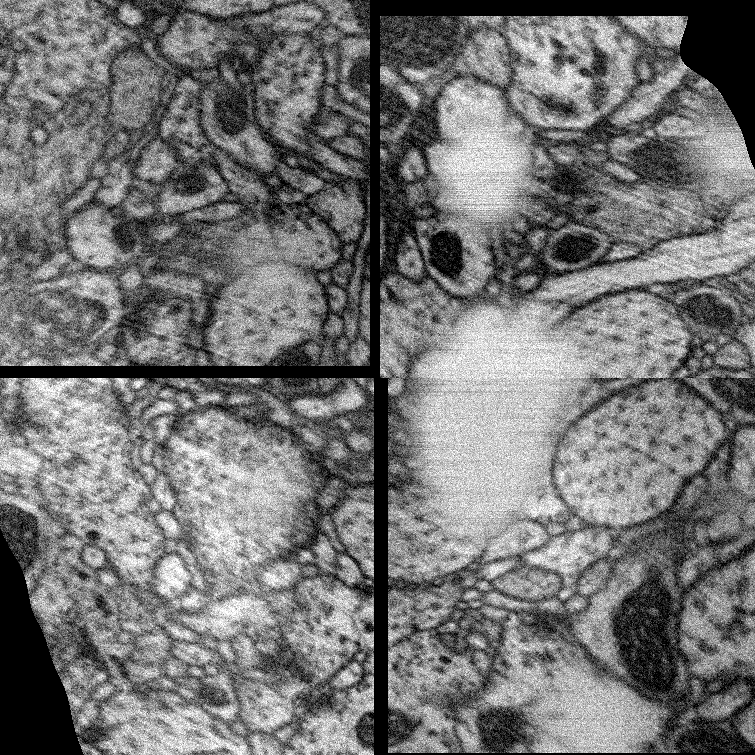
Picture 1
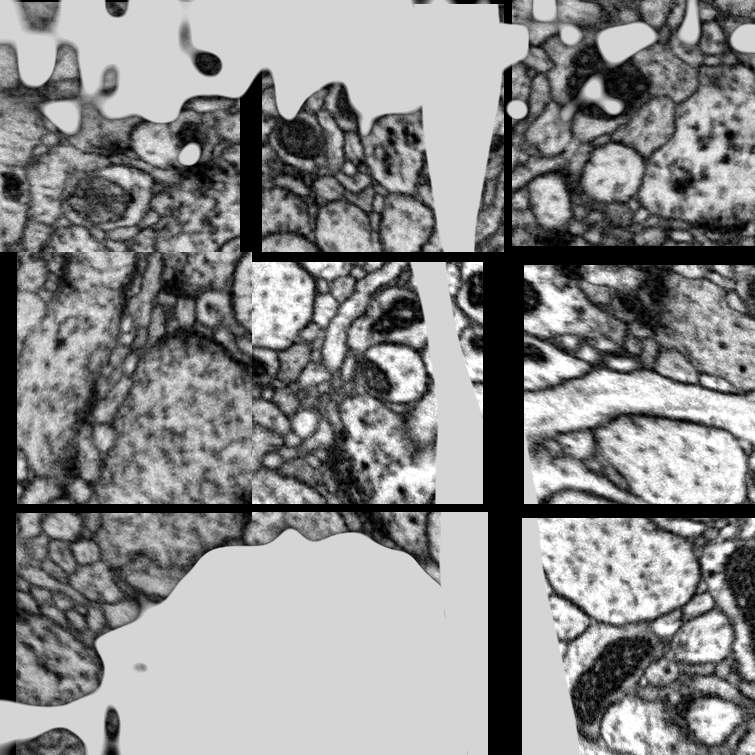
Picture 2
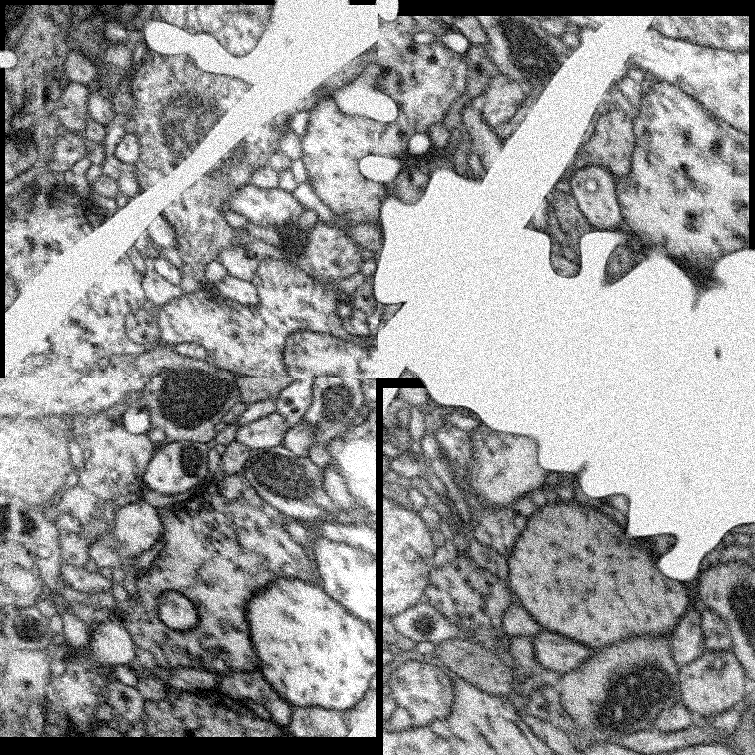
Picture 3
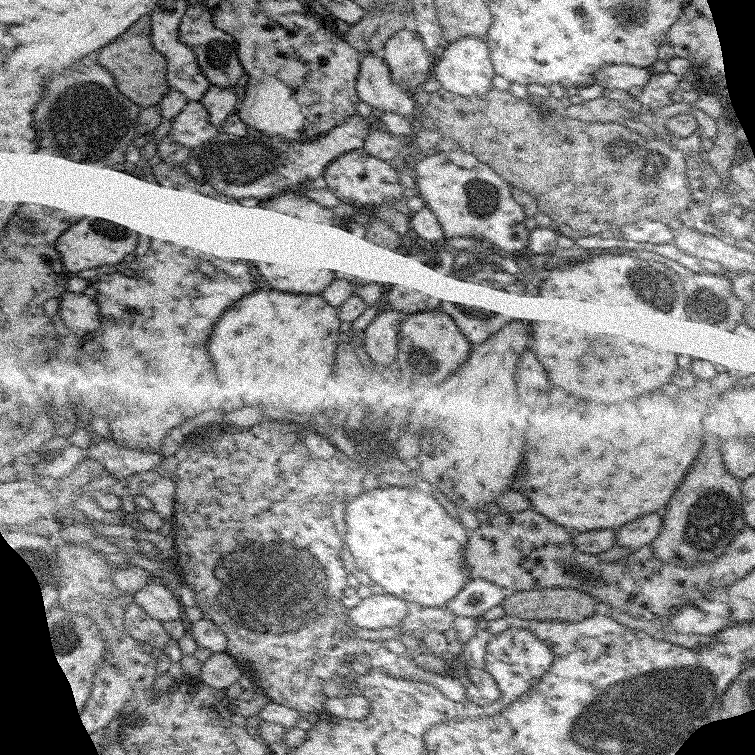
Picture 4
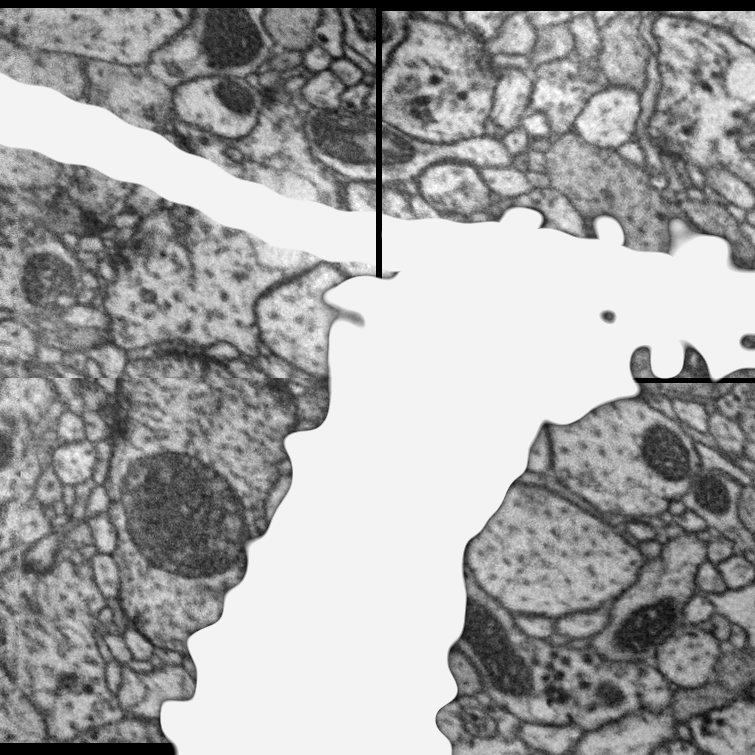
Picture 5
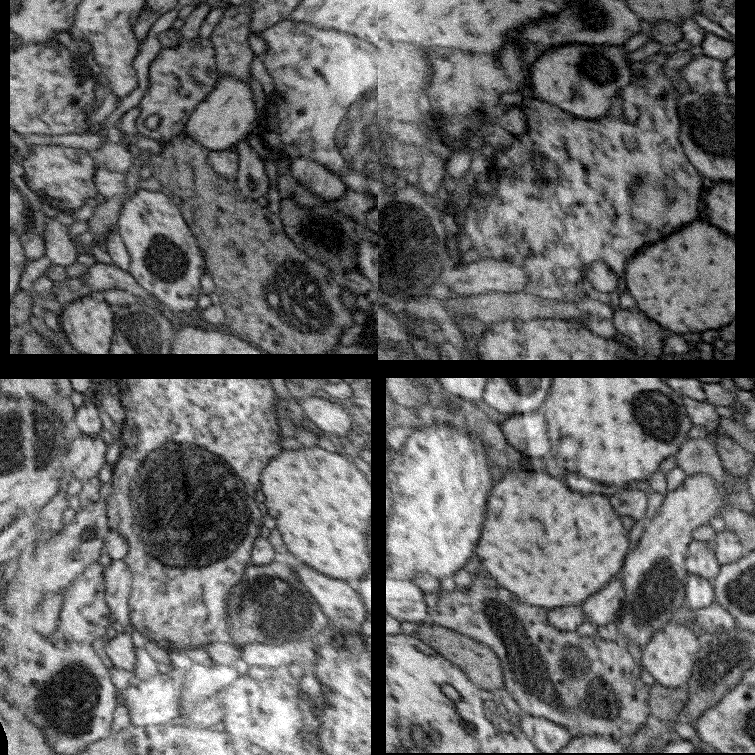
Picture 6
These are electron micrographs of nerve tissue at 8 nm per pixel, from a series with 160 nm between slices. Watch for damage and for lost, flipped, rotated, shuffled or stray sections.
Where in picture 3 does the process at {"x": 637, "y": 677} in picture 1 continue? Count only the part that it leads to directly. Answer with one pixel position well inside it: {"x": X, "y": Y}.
{"x": 620, "y": 692}

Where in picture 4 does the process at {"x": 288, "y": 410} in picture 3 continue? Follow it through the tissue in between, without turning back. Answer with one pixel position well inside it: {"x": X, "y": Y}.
{"x": 186, "y": 73}

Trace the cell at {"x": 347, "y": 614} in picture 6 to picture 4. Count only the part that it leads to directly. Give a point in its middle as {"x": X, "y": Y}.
{"x": 377, "y": 612}

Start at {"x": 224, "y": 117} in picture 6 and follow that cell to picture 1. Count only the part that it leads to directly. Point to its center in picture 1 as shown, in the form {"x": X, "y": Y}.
{"x": 469, "y": 109}

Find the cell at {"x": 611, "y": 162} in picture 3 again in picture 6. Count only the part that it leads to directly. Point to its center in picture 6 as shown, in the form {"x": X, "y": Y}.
{"x": 232, "y": 37}

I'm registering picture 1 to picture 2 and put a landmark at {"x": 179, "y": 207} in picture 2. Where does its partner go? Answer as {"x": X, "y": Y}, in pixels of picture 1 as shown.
{"x": 146, "y": 289}

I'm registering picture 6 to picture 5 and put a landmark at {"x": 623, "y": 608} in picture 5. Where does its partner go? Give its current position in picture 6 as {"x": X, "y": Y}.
{"x": 618, "y": 596}

